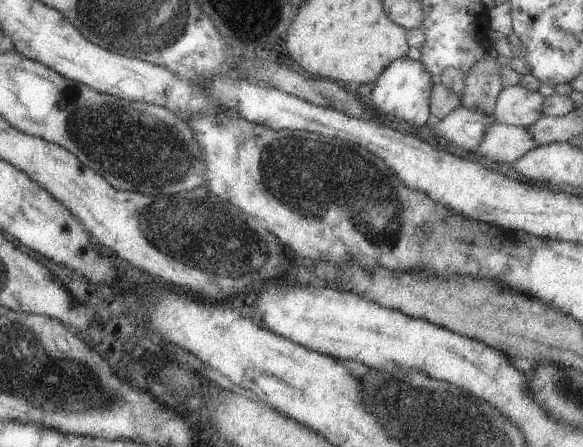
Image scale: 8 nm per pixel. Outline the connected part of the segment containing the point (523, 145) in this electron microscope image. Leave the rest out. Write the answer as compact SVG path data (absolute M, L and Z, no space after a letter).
M492 123L486 127L482 143L476 147L476 157L486 157L498 165L512 165L524 153L536 149L538 143L524 127Z

